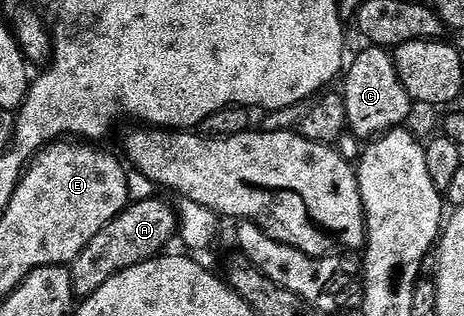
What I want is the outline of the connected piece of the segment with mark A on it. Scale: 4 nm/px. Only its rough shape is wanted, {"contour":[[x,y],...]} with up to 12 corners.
{"contour":[[131,202],[69,264],[79,300],[167,250],[178,213]]}

